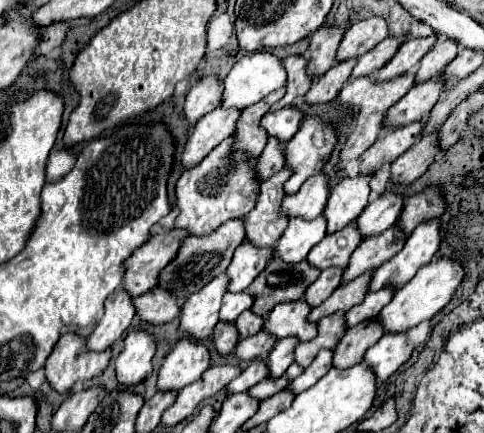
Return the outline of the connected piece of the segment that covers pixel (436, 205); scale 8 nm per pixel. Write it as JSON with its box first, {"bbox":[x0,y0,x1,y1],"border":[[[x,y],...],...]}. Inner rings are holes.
{"bbox":[396,188,444,236],"border":[[[426,188],[422,194],[404,200],[404,208],[396,226],[400,232],[404,232],[404,236],[410,236],[418,224],[438,218],[442,216],[442,212],[444,212],[444,200],[438,188]]]}

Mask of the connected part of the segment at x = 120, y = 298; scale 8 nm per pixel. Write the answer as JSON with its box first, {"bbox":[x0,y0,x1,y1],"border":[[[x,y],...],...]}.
{"bbox":[86,286,134,352],"border":[[[120,286],[110,294],[106,300],[106,312],[92,332],[92,336],[86,340],[86,348],[90,352],[104,352],[112,348],[112,344],[124,334],[124,330],[130,326],[134,318],[134,306],[128,292]]]}

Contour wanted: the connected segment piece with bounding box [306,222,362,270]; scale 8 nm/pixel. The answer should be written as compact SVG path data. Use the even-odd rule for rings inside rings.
M356 222L348 224L344 230L338 230L334 234L328 234L322 242L318 242L306 256L308 264L312 264L318 270L326 268L346 268L350 254L356 250L356 246L362 242Z

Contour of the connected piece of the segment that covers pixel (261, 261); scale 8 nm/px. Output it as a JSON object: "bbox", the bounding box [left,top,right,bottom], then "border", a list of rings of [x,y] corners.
{"bbox":[226,244,272,292],"border":[[[240,244],[226,270],[228,292],[244,292],[250,282],[264,270],[272,248],[254,248],[252,244]]]}

